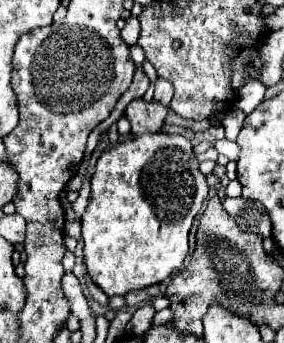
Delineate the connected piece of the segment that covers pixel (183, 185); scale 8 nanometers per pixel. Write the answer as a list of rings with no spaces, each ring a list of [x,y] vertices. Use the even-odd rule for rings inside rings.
[[[165,132],[141,134],[107,148],[97,160],[95,174],[91,178],[89,204],[81,218],[85,266],[93,282],[107,296],[123,296],[127,292],[159,284],[175,270],[179,270],[189,252],[187,236],[193,218],[201,210],[201,204],[207,198],[207,190],[207,180],[199,172],[193,146],[185,136],[171,136]]]

